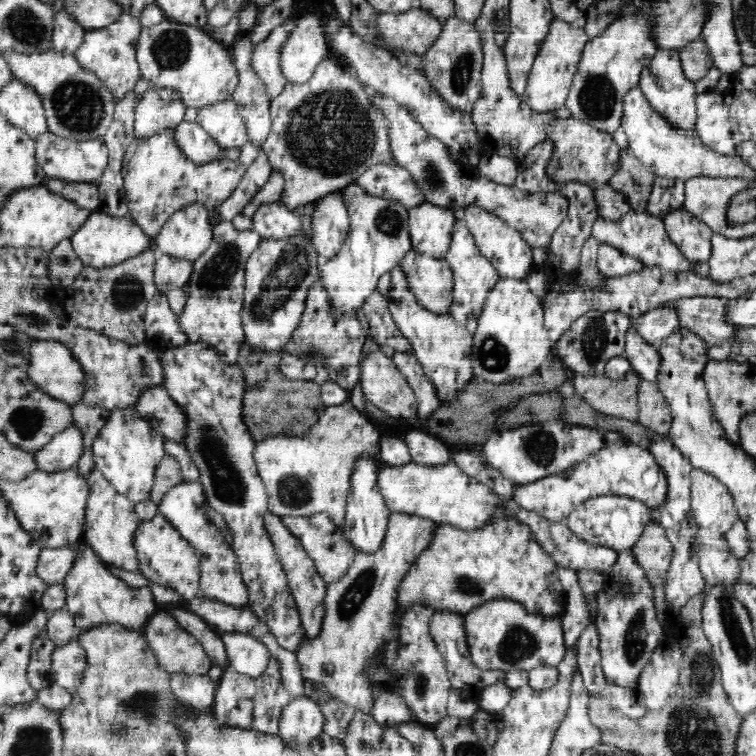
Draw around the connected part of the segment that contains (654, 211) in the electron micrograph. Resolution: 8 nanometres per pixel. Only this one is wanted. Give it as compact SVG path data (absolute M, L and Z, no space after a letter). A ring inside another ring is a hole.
M655 177L652 192L647 205L647 214L664 220L670 212L684 207L683 179Z

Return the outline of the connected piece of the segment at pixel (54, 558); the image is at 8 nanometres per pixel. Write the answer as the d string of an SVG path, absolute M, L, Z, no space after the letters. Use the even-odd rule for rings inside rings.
M74 545L56 549L42 549L36 566L36 575L48 587L60 585L65 581L71 566L74 565L75 556L76 548Z

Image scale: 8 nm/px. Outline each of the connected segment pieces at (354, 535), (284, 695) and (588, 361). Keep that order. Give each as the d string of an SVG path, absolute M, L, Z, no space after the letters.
M360 458L352 476L352 490L349 492L345 512L345 532L355 551L374 555L381 551L389 530L390 511L376 483L377 458Z
M269 662L267 669L255 678L255 684L253 729L278 735L278 722L284 708L291 702L290 695L282 687L279 664Z
M591 309L579 316L554 343L554 357L580 376L605 376L606 364L625 353L626 332L633 318L618 310Z

